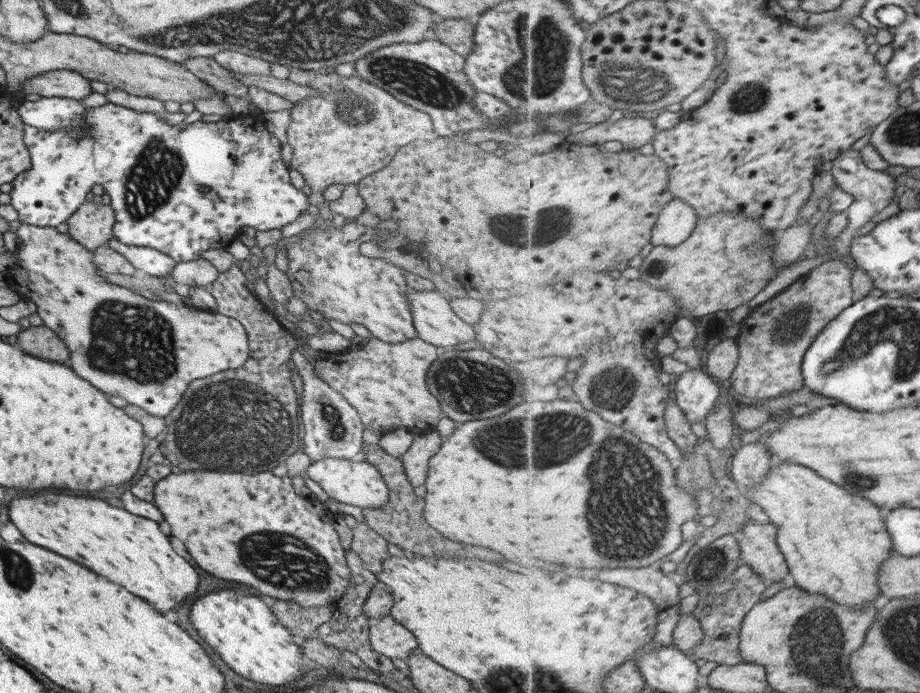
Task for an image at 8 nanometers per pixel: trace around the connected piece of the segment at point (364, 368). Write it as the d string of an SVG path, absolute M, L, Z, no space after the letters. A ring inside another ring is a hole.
M418 337L396 344L383 343L381 340L371 338L366 344L352 345L347 350L339 352L318 351L317 358L307 361L316 377L324 380L357 411L363 429L371 428L373 432L387 434L397 426L417 430L423 430L427 426L435 427L437 421L444 416L437 399L427 390L425 382L427 369L437 358L439 351L439 348L423 342Z

